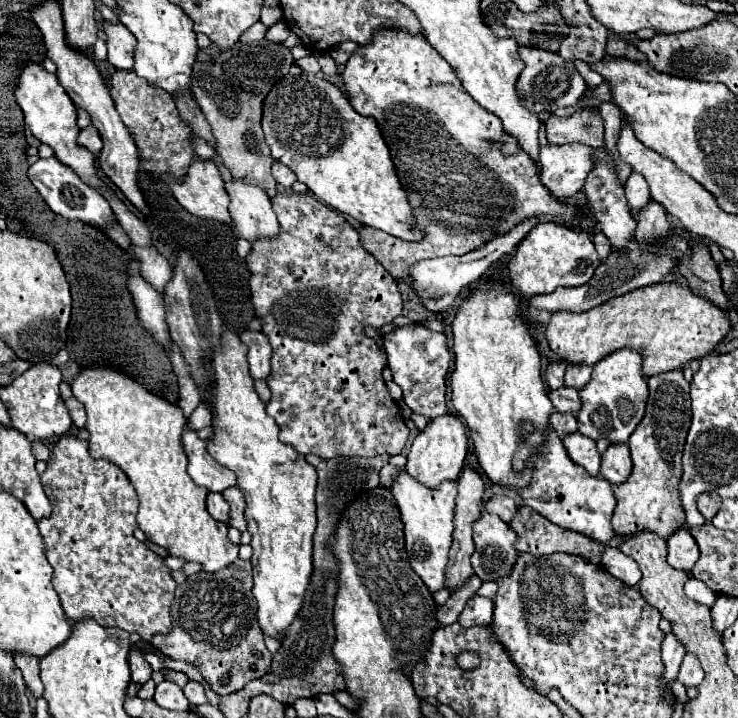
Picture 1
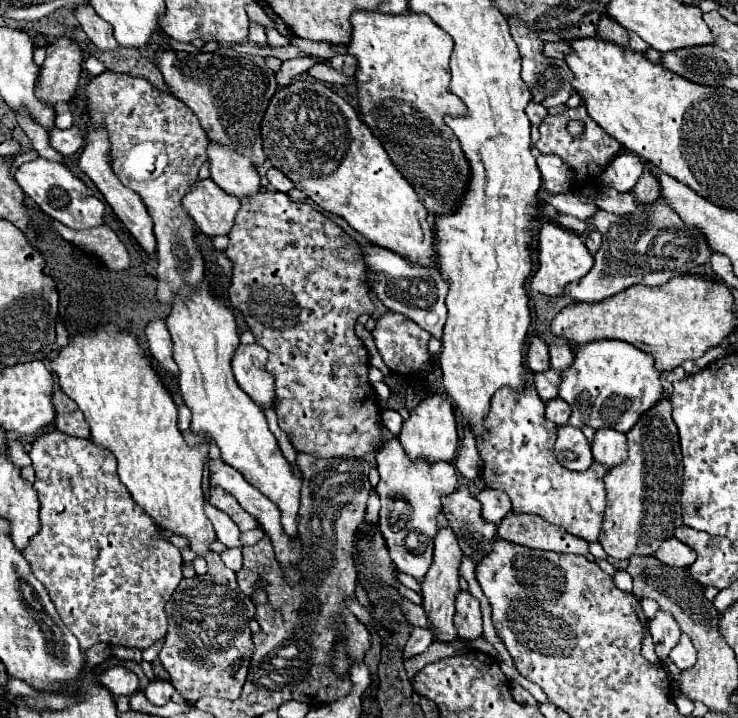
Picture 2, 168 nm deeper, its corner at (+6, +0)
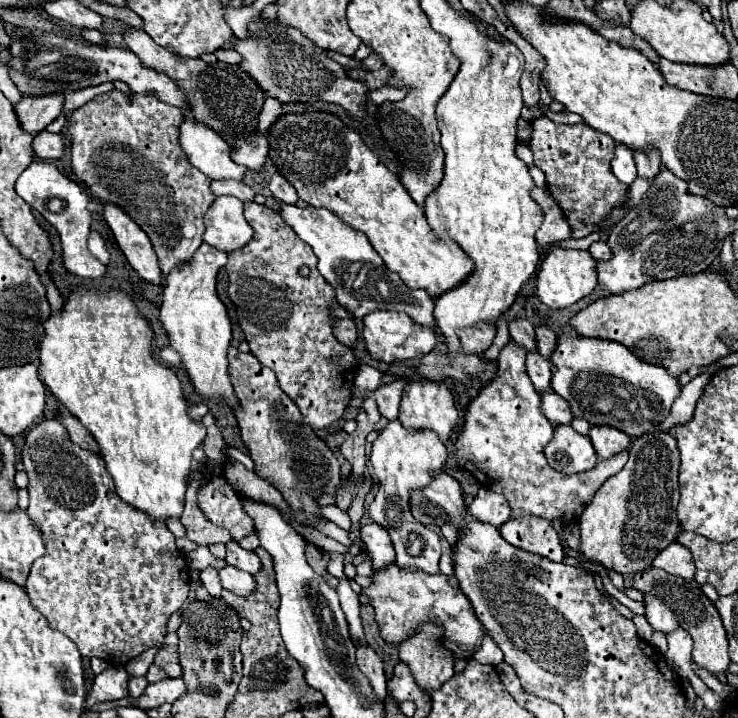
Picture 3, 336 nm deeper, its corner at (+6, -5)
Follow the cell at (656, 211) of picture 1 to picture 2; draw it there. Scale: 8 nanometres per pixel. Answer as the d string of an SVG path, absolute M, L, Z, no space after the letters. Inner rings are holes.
M644 169L642 177L638 179L638 185L632 189L632 193L634 193L636 203L642 203L642 205L648 205L658 199L660 187L658 187L656 177L650 173L650 169Z

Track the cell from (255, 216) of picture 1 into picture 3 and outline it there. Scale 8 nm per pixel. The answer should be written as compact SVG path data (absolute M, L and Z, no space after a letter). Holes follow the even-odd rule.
M186 114L178 132L180 132L178 142L186 152L190 164L196 166L206 176L210 176L212 180L220 178L242 180L246 176L248 170L232 162L230 146L214 130L202 126L194 118L188 118Z

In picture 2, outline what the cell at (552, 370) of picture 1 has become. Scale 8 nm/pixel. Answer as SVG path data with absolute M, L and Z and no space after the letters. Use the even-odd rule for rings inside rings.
M532 337L532 339L530 339L530 345L528 345L526 359L528 359L528 367L530 367L534 373L540 373L540 371L550 369L548 345L546 345L542 339Z

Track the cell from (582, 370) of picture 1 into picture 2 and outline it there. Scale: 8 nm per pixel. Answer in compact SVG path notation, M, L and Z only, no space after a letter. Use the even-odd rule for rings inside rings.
M550 345L550 365L556 371L566 371L574 363L574 351L570 345Z

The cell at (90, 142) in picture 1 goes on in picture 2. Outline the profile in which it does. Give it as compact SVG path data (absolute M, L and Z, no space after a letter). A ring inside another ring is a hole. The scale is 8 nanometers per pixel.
M70 127L70 129L54 129L50 131L50 145L60 151L64 157L74 155L78 149L84 147L84 135L80 127Z

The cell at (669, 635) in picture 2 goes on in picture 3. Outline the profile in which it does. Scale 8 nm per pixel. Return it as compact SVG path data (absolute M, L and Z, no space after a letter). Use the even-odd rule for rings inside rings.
M646 592L644 594L644 608L646 608L648 622L654 630L666 634L666 632L678 628L678 620L674 618L674 612L658 596Z

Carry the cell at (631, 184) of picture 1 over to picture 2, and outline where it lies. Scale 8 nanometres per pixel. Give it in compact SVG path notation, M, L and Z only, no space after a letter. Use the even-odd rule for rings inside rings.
M620 153L616 155L610 165L598 175L598 183L602 187L614 187L620 193L632 191L638 183L638 177L644 171L644 163L634 153Z

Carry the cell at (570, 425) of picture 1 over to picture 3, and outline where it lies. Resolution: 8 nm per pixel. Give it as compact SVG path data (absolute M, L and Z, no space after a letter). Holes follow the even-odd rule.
M552 390L550 392L542 392L540 394L540 400L542 400L542 414L554 424L554 426L560 426L560 424L570 424L572 422L572 414L570 414L570 406L564 398L558 398L558 394L554 394Z

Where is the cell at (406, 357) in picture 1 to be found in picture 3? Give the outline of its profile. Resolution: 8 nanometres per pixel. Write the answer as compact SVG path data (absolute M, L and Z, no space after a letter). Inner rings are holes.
M374 310L374 312L366 314L362 320L364 320L362 336L366 342L366 350L370 352L372 358L382 360L386 364L392 364L396 360L408 360L414 356L424 356L436 346L434 330L414 324L408 314L390 312L390 310Z

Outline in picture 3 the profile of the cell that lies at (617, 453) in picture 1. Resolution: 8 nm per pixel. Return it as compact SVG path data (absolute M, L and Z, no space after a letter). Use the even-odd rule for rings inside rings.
M590 426L588 436L600 458L612 458L632 440L628 434L622 434L622 430L614 430L614 426Z

